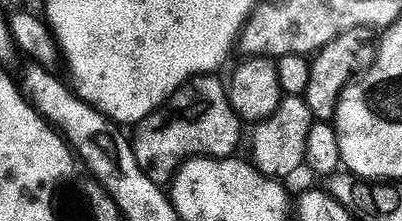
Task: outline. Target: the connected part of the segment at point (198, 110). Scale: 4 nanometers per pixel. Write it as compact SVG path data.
M197 77L193 79L191 83L185 83L184 86L164 104L164 106L159 107L153 115L146 117L135 128L136 140L132 143L132 151L136 154L136 161L134 160L135 166L139 168L139 170L147 173L155 183L161 185L171 184L176 172L179 171L190 159L227 159L235 156L237 152L239 152L236 150L240 147L240 127L242 128L242 120L240 116L237 115L236 110L230 105L227 86L225 86L223 82L220 84L219 81L216 80L216 77Z

